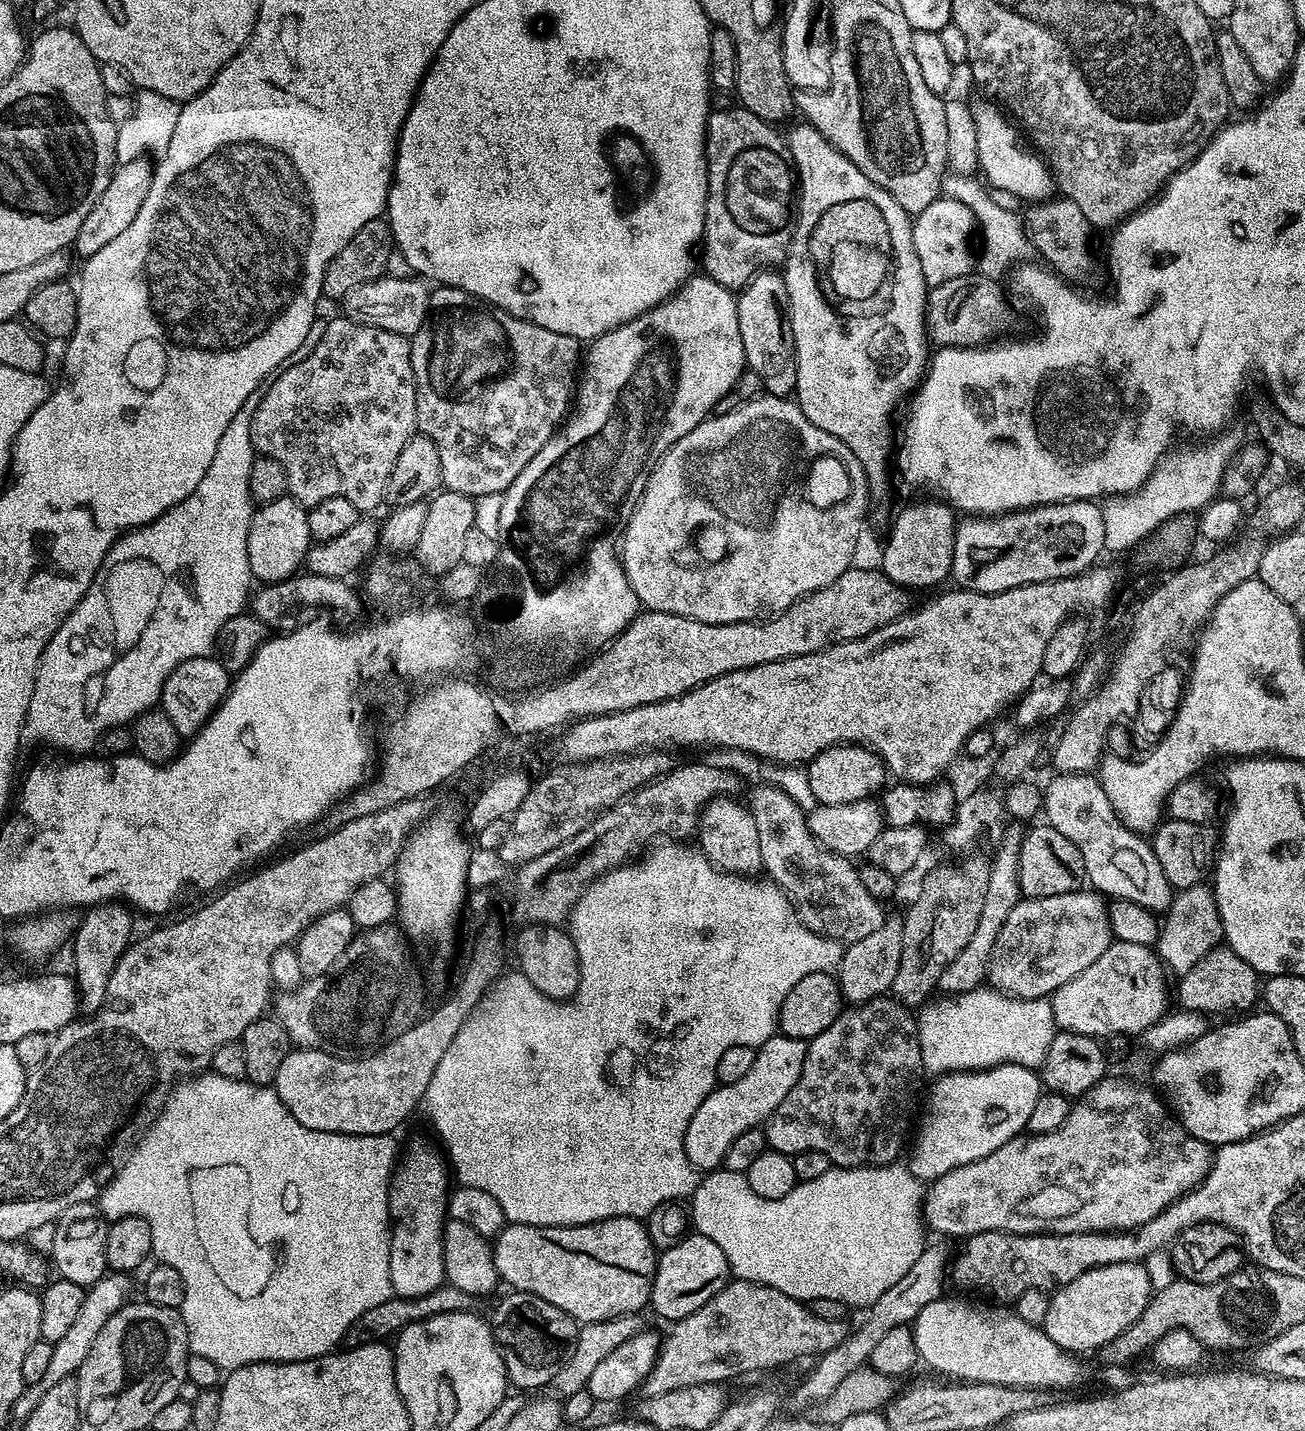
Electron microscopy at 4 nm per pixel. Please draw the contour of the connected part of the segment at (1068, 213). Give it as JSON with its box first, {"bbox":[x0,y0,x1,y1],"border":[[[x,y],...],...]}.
{"bbox":[1023,198,1094,281],"border":[[[1049,198],[1035,201],[1027,213],[1023,213],[1024,233],[1031,251],[1041,256],[1039,259],[1051,271],[1063,276],[1066,280],[1075,281],[1075,276],[1084,276],[1092,268],[1092,235],[1094,229],[1088,223],[1086,214],[1078,210],[1074,202],[1063,198]]]}

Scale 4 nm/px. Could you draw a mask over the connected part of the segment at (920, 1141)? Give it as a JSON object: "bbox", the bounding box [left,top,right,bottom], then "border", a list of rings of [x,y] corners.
{"bbox":[906,1064,1042,1182],"border":[[[1000,1064],[997,1068],[982,1068],[978,1072],[946,1072],[933,1080],[936,1081],[928,1092],[928,1113],[924,1116],[924,1125],[916,1136],[912,1157],[906,1160],[906,1167],[921,1182],[934,1181],[958,1166],[978,1162],[978,1158],[986,1158],[986,1154],[998,1150],[998,1146],[1021,1135],[1027,1129],[1034,1102],[1038,1102],[1042,1095],[1039,1075],[1021,1064]]]}

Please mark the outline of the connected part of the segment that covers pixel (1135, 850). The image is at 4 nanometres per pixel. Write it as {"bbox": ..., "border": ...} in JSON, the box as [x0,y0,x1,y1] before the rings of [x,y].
{"bbox":[1042,772,1174,914],"border":[[[1066,772],[1053,777],[1042,788],[1042,816],[1048,819],[1045,820],[1047,827],[1058,830],[1058,834],[1070,838],[1070,842],[1078,846],[1087,883],[1112,900],[1134,902],[1157,914],[1167,912],[1174,895],[1172,884],[1166,874],[1162,874],[1151,843],[1116,817],[1099,779],[1083,772]]]}

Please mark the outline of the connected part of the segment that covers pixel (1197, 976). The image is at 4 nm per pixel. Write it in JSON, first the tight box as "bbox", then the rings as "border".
{"bbox":[1178,946,1258,1018],"border":[[[1217,946],[1212,948],[1210,950],[1210,954],[1206,954],[1206,958],[1201,958],[1201,960],[1199,960],[1197,964],[1192,967],[1192,969],[1186,970],[1186,974],[1184,976],[1179,977],[1178,984],[1180,984],[1179,1007],[1189,1012],[1199,1012],[1201,1017],[1204,1018],[1209,1018],[1208,1016],[1220,1016],[1223,1014],[1223,1012],[1232,1012],[1228,1014],[1243,1013],[1245,1010],[1251,1009],[1253,1007],[1253,1005],[1251,1006],[1251,1004],[1254,1003],[1255,1000],[1258,1000],[1258,973],[1255,972],[1255,970],[1253,970],[1252,967],[1249,966],[1249,964],[1247,964],[1246,962],[1242,962],[1242,958],[1238,958],[1238,954],[1234,954],[1234,950],[1230,950],[1229,948],[1227,948],[1227,946]]]}

